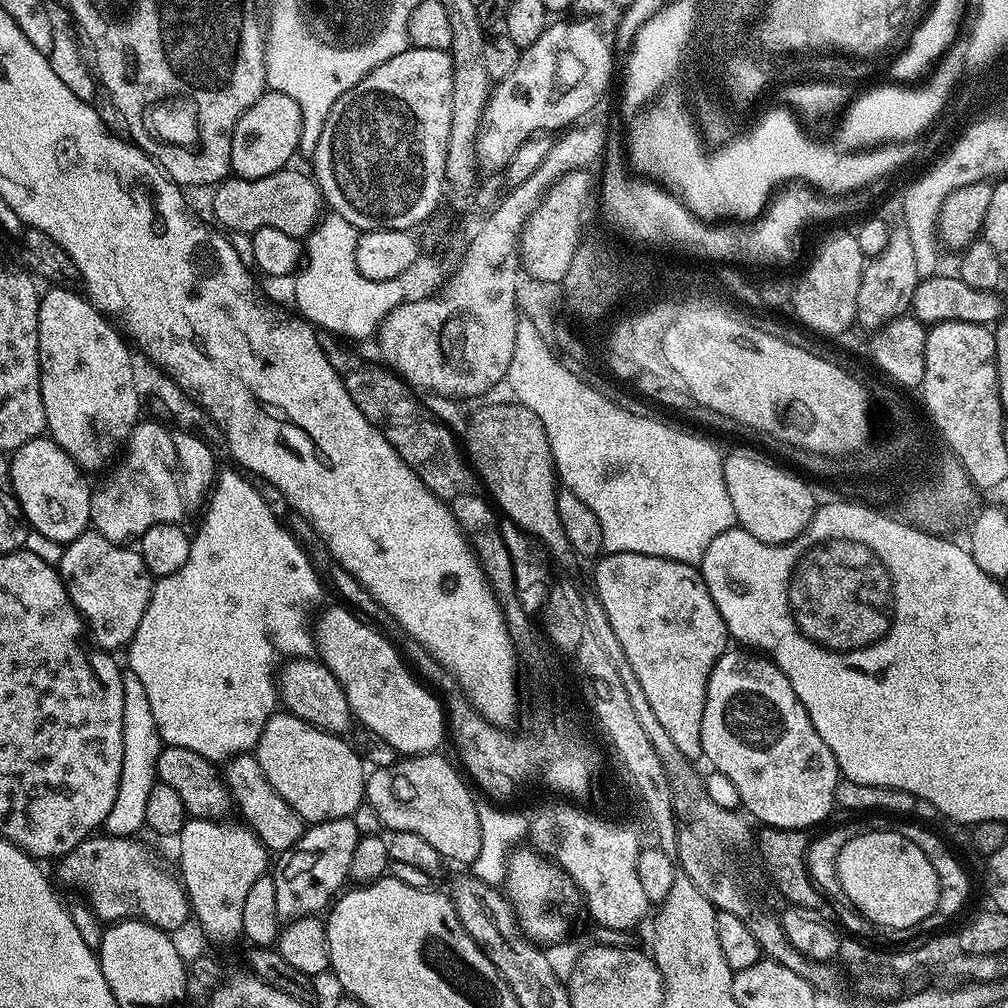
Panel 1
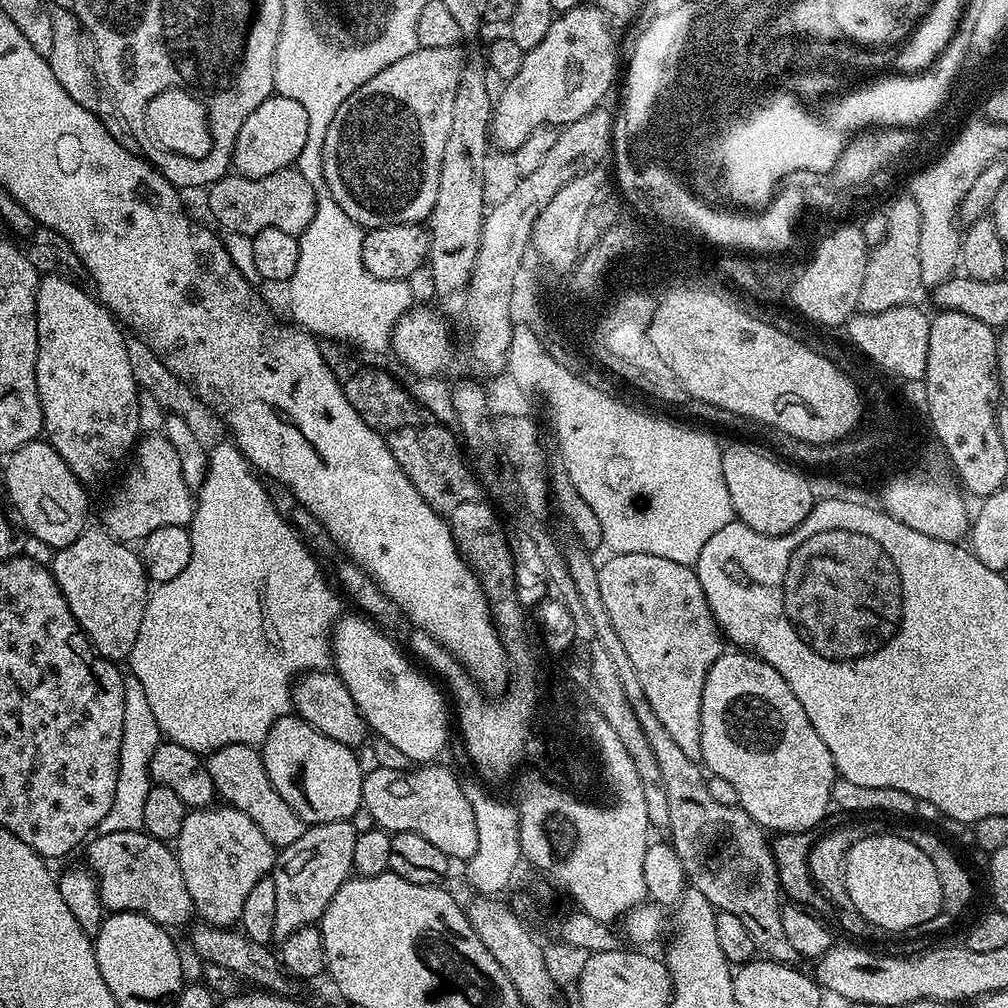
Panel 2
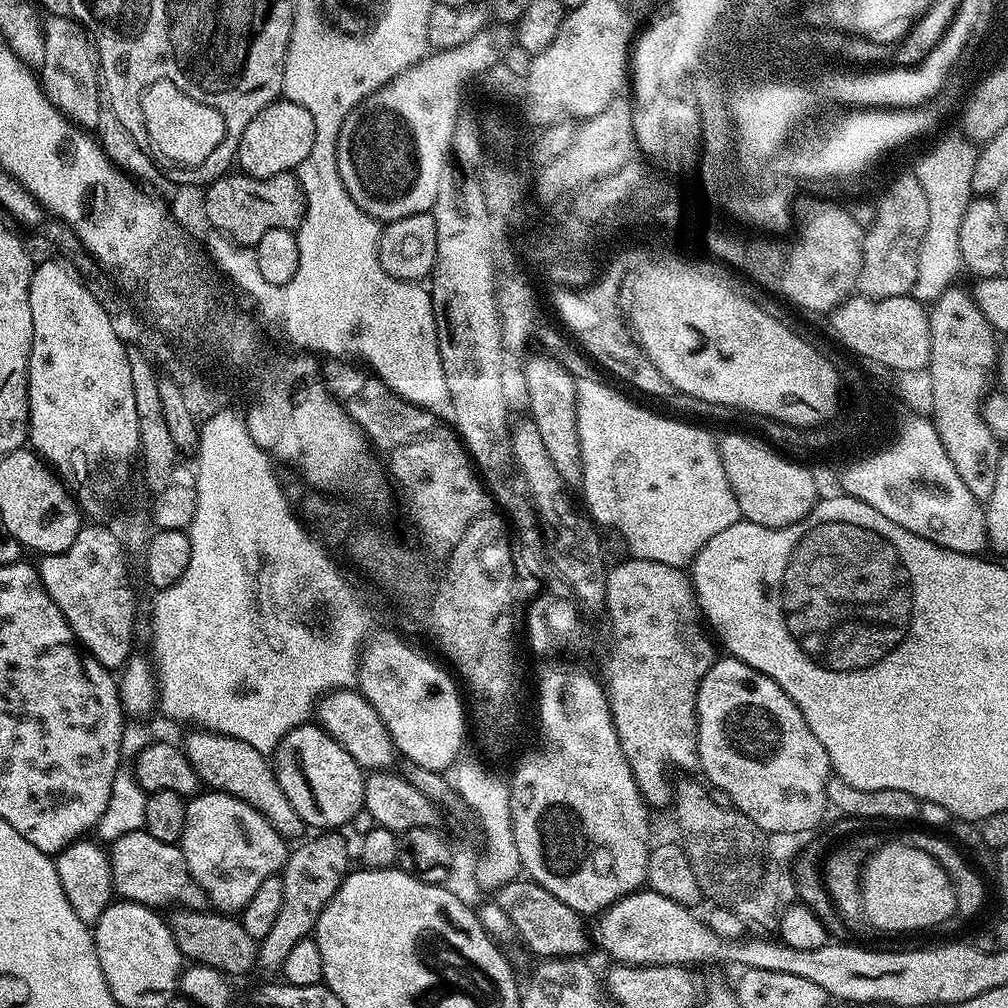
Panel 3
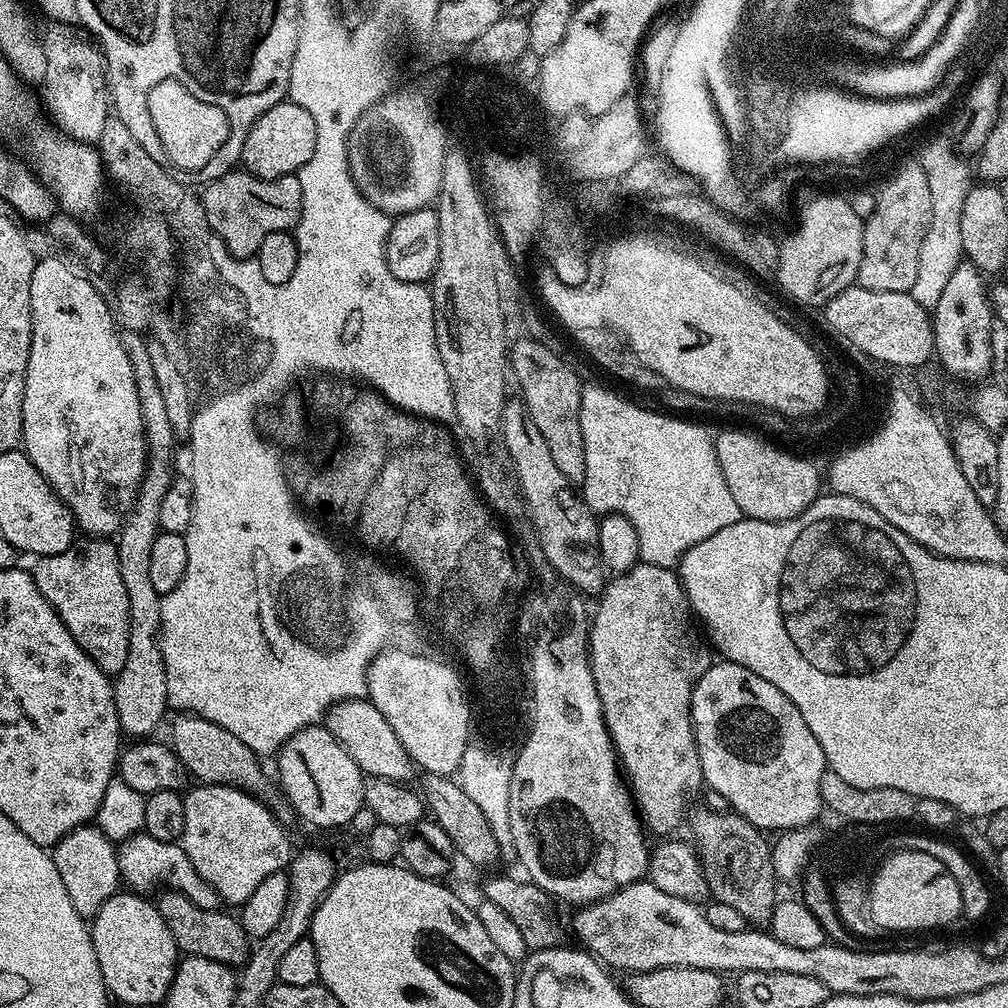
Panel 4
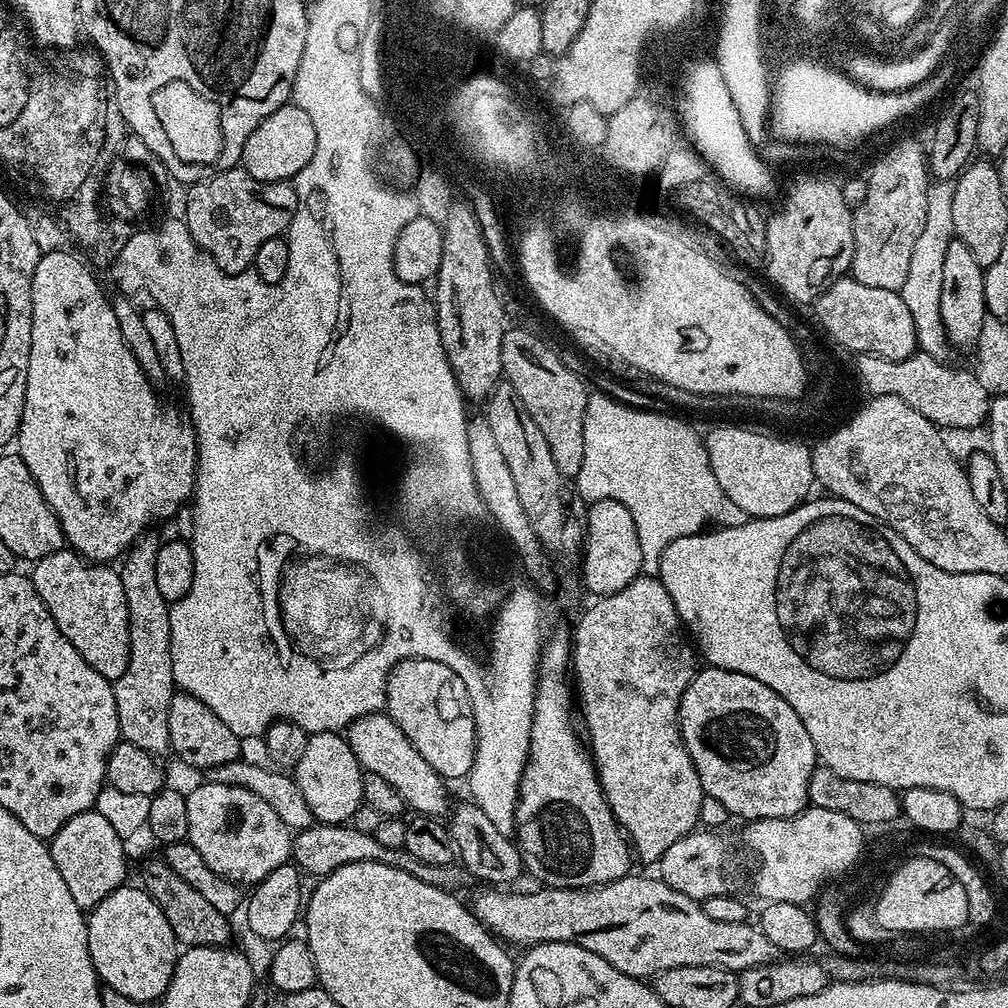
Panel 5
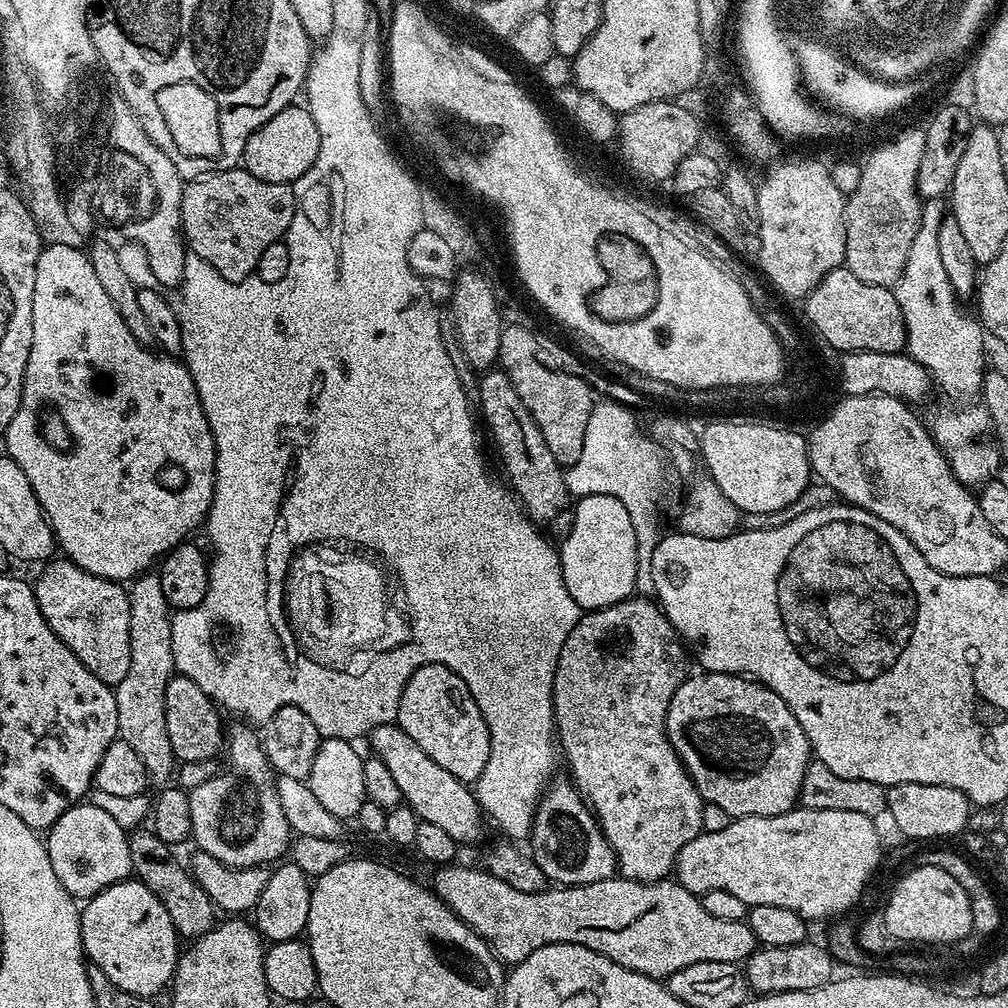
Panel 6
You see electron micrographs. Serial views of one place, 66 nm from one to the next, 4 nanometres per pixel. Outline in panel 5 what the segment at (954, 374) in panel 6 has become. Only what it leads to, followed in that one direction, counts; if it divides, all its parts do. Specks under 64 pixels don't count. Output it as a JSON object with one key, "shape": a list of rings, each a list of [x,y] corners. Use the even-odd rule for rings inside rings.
{"shape":[[[948,182],[929,183],[926,194],[926,226],[918,242],[914,242],[914,258],[910,258],[910,274],[900,287],[902,302],[910,309],[910,318],[914,318],[916,343],[919,351],[929,352],[931,356],[940,356],[943,348],[949,347],[948,335],[942,322],[942,266],[946,263],[946,246],[954,239],[954,194],[953,185]]]}

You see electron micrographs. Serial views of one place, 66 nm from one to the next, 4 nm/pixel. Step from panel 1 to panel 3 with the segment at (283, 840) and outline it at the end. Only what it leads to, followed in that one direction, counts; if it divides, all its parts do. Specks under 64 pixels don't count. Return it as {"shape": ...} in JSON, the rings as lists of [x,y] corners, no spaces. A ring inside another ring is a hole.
{"shape":[[[192,730],[182,743],[182,751],[190,766],[198,774],[201,785],[213,792],[225,792],[242,802],[246,802],[268,825],[289,842],[296,842],[305,835],[304,820],[290,806],[290,798],[282,794],[282,786],[278,786],[275,767],[270,763],[269,757],[263,752],[254,750],[254,746],[242,742],[238,738],[230,738],[203,730]]]}

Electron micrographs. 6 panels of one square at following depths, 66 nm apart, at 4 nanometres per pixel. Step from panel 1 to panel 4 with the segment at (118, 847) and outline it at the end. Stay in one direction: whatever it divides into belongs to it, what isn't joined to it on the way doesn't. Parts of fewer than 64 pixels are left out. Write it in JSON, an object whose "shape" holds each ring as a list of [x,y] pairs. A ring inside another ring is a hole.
{"shape":[[[137,834],[119,845],[118,855],[121,881],[133,893],[152,894],[148,892],[164,888],[160,890],[171,890],[190,898],[190,902],[194,902],[194,906],[202,906],[202,910],[221,907],[220,895],[214,890],[214,886],[210,886],[210,882],[206,882],[206,878],[202,878],[202,874],[198,874],[198,870],[194,870],[194,862],[190,862],[186,850],[179,843],[158,842],[158,838],[153,836]]]}

